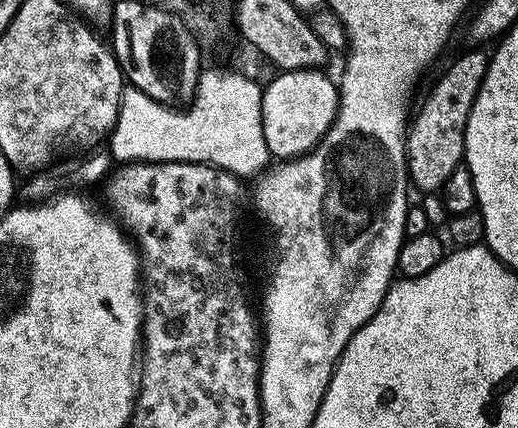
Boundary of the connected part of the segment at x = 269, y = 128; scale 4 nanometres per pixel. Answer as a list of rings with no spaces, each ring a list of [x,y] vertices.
[[[325,72],[282,73],[275,76],[274,81],[267,84],[263,95],[263,125],[267,147],[273,158],[280,161],[298,160],[302,156],[314,152],[321,145],[326,133],[334,125],[339,111],[340,89],[325,77]]]

